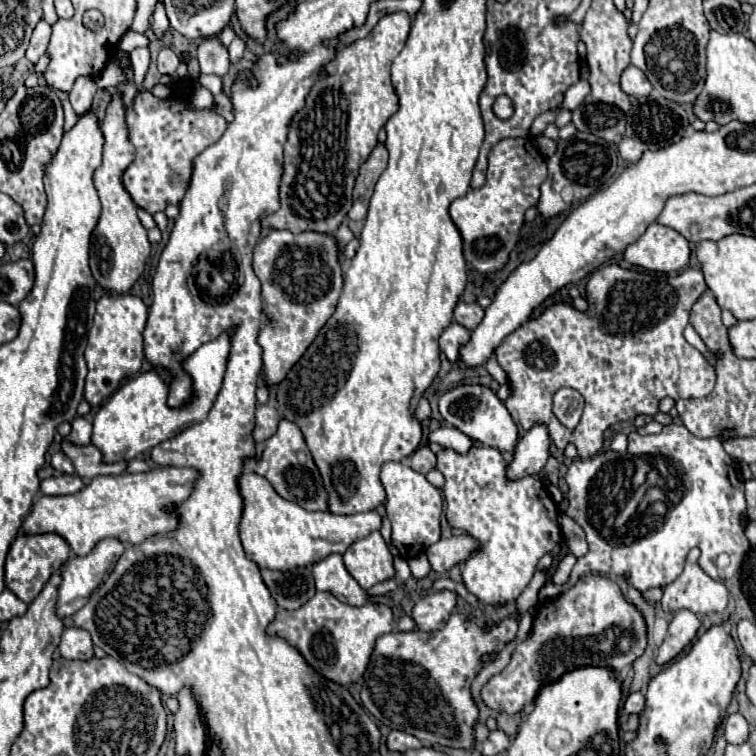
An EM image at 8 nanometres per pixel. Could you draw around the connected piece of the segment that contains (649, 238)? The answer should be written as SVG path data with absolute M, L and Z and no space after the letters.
M653 222L625 250L629 264L653 272L677 272L689 264L689 242L675 230Z

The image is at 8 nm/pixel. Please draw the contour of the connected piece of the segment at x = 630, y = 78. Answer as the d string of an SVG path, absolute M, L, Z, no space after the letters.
M627 66L627 70L621 74L621 88L627 96L635 96L635 98L647 96L653 90L647 76L635 66Z

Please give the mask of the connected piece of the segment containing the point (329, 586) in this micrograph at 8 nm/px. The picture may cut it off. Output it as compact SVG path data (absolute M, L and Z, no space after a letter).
M331 554L317 562L313 566L313 578L317 590L331 592L345 604L365 606L371 600L371 596L367 596L367 590L361 588L355 578L347 572L341 554Z

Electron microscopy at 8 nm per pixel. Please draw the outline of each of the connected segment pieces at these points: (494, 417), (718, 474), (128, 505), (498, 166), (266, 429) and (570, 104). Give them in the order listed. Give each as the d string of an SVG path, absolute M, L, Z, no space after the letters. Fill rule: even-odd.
M469 384L457 386L439 398L439 412L451 426L459 428L471 440L477 440L477 442L491 446L491 448L499 448L509 454L515 452L517 440L519 440L517 426L515 426L511 414L507 412L505 404L489 388L469 386Z
M667 424L661 434L641 436L639 432L629 434L629 446L625 452L599 452L589 460L573 460L567 476L569 484L569 506L565 516L573 518L587 536L589 552L578 558L568 582L561 586L546 583L539 591L539 602L556 598L568 590L587 572L605 572L625 576L631 586L639 592L647 588L663 588L671 584L685 566L691 548L699 548L699 568L715 580L727 580L737 574L741 562L749 550L749 540L745 536L745 494L743 482L739 478L737 464L723 450L719 438L697 438L683 424ZM631 494L643 494L639 506L631 512Z
M153 468L141 474L123 472L119 476L97 476L71 496L39 496L27 518L21 534L59 534L75 556L87 556L103 538L117 538L125 544L139 544L153 534L163 534L177 528L177 518L163 512L169 502L183 502L193 490L197 472L191 468Z
M505 138L489 154L485 186L469 190L449 206L451 220L463 238L463 256L479 274L499 272L517 246L525 212L539 200L539 186L547 178L547 164L529 138Z
M259 404L255 418L257 418L257 424L253 430L253 438L257 442L265 442L267 438L271 438L271 434L275 434L279 424L279 414L271 404Z
M579 80L577 84L573 84L573 86L567 90L567 94L565 94L565 100L563 100L561 108L575 110L575 108L577 108L577 106L583 102L583 98L585 98L589 92L591 92L591 86L589 86L589 82L587 82L587 80Z

